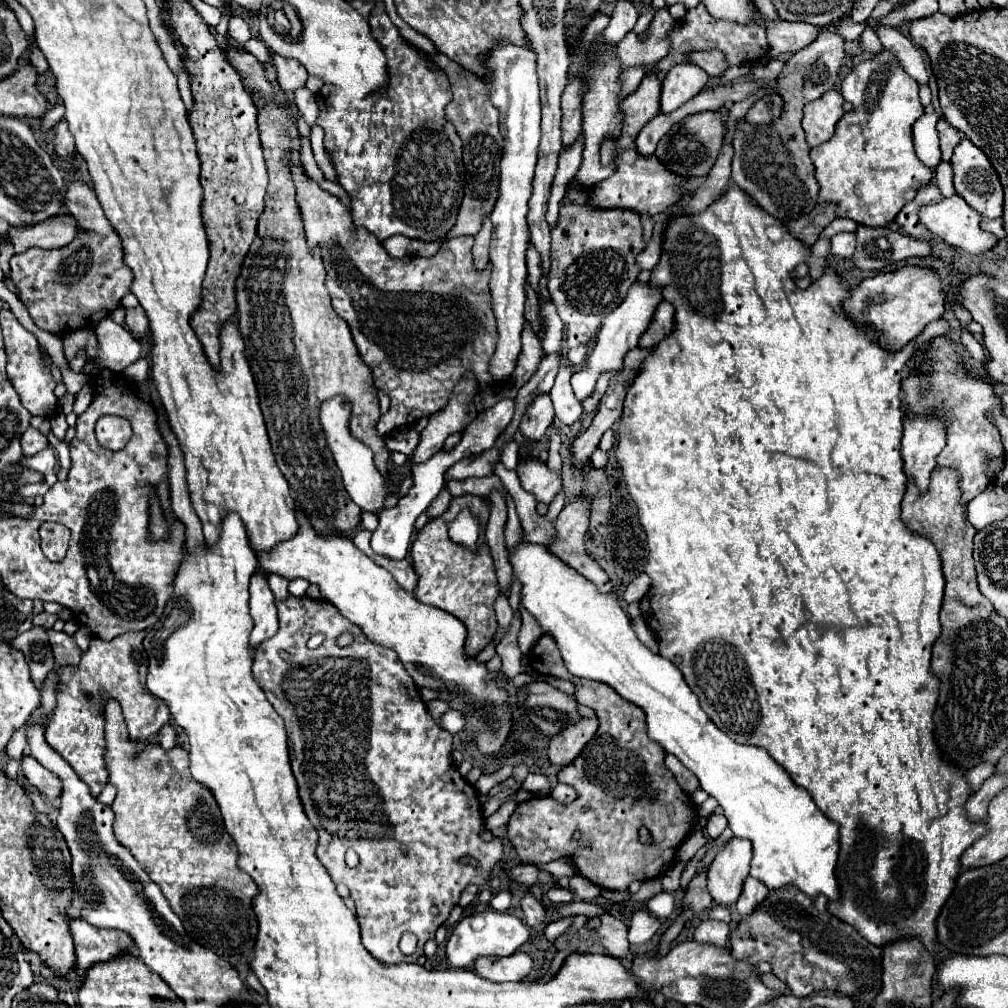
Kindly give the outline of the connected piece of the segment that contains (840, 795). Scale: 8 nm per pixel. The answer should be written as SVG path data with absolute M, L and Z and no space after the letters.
M730 185L726 189L726 193L722 193L704 213L700 213L700 215L684 215L684 213L680 213L680 215L672 217L670 223L668 223L668 229L666 229L666 235L664 235L662 257L660 257L660 263L656 265L656 269L652 271L650 283L652 285L660 285L664 289L662 291L664 299L670 301L676 307L676 323L674 323L674 331L660 345L656 345L654 353L642 363L642 369L640 369L638 377L634 379L632 387L628 389L628 395L626 395L626 401L624 401L624 413L622 413L618 435L616 435L618 437L618 445L614 449L616 457L618 457L618 463L622 467L622 473L624 473L626 485L628 485L628 493L636 501L638 517L640 517L640 523L644 525L646 541L648 541L646 575L652 579L652 585L650 585L650 591L646 593L646 597L642 599L640 609L642 609L642 615L644 615L648 627L652 629L652 633L658 639L660 655L670 659L672 663L676 663L676 667L684 673L684 679L686 679L688 687L696 693L696 697L700 699L700 707L708 713L708 717L728 737L732 737L736 743L756 745L756 747L766 749L768 755L786 769L790 779L798 787L804 787L812 795L812 799L818 805L818 809L826 817L830 817L834 823L840 825L840 851L838 851L838 865L836 865L836 879L838 879L838 887L840 887L840 899L836 899L836 903L828 903L828 911L834 917L838 917L840 921L844 921L844 923L852 925L854 929L858 929L860 935L866 941L870 941L872 945L876 945L876 947L886 947L888 941L894 943L894 941L900 941L904 937L922 937L920 941L924 941L924 947L932 955L938 955L940 945L938 945L938 939L936 939L936 915L940 915L940 907L944 907L948 895L952 893L952 887L956 885L956 879L960 875L960 857L962 857L962 853L978 837L982 837L988 831L988 827L986 827L986 821L972 821L966 815L964 805L966 805L968 795L970 795L970 785L966 781L966 773L960 771L960 767L952 767L952 763L944 763L944 759L940 759L940 751L936 751L936 741L932 739L932 727L934 727L932 715L934 715L936 701L938 701L938 685L940 685L940 681L936 679L936 675L930 669L930 659L932 659L932 645L934 645L934 641L940 635L938 613L940 613L940 605L942 605L944 577L942 577L940 555L938 555L934 543L928 537L922 537L922 535L906 531L904 521L900 519L900 503L902 503L902 497L904 497L904 491L906 491L906 475L904 475L904 463L902 463L902 455L900 455L900 447L902 447L902 443L900 443L902 441L900 381L902 381L902 369L906 367L908 359L914 355L916 347L920 347L922 343L928 343L932 337L938 337L938 335L946 333L950 329L950 325L948 325L946 319L938 319L938 321L930 323L920 333L920 337L910 341L906 347L902 347L896 353L888 353L888 351L884 351L882 347L878 347L874 343L874 339L872 339L874 333L872 331L856 327L852 321L848 321L842 315L842 305L840 303L842 303L844 297L850 295L850 291L842 289L840 277L832 269L832 263L828 263L826 273L818 281L810 283L808 289L798 289L794 285L794 281L790 279L790 271L794 271L794 267L798 263L806 263L808 257L810 257L810 249L806 245L802 245L798 239L792 239L792 235L786 231L786 227L781 221L770 217L764 209L754 205L748 199L748 195L740 187L736 187L736 185Z

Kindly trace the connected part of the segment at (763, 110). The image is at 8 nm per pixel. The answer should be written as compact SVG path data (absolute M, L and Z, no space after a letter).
M778 93L766 95L760 101L756 101L748 113L746 113L746 121L748 123L770 123L772 119L776 119L782 113L782 99Z

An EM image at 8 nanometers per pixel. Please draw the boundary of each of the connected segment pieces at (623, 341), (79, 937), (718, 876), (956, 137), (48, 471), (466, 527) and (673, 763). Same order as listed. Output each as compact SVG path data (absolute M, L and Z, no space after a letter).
M648 281L646 283L634 283L626 295L626 299L622 301L620 307L616 307L612 313L608 313L602 321L602 327L598 331L598 339L596 339L596 345L592 349L592 353L588 355L588 361L582 369L578 369L574 375L572 375L572 387L574 387L574 395L578 401L586 399L594 385L596 385L596 379L600 373L604 371L616 371L616 369L622 369L622 359L624 355L634 349L638 345L638 339L640 335L646 331L646 327L650 327L652 319L654 319L654 311L660 303L660 291L648 291Z
M84 919L70 921L74 945L76 945L76 959L78 967L76 973L82 977L92 965L112 961L124 953L132 953L132 939L124 935L124 931L104 931L84 923Z
M732 837L722 845L708 869L708 891L716 905L732 907L738 901L750 871L750 859L752 843L748 839Z
M944 117L938 121L938 135L940 135L940 149L942 149L942 161L950 161L954 147L964 139L964 133L956 127L952 127Z
M46 447L44 451L36 453L34 457L24 457L20 459L20 467L26 469L36 469L38 473L44 475L44 481L48 487L52 487L52 483L56 483L56 455L52 447Z
M462 509L460 515L456 515L456 519L450 521L448 535L460 547L464 547L468 551L476 551L476 543L478 543L478 535L480 535L480 523L478 523L478 519L474 519L472 513Z
M666 755L666 759L664 759L664 763L666 763L666 767L674 773L674 777L676 777L676 781L680 783L680 787L690 795L690 793L694 793L700 785L698 785L698 779L696 779L696 775L692 775L674 755Z

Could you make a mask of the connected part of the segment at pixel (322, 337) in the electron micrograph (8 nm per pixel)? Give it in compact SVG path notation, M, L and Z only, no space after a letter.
M236 43L226 49L226 55L230 57L232 67L240 73L246 89L250 93L260 89L268 101L266 107L262 107L260 99L252 95L254 103L260 107L258 127L270 181L264 197L266 207L258 219L258 235L236 281L238 319L246 341L248 363L256 379L260 409L266 419L276 465L290 483L298 505L316 531L328 533L338 529L348 533L358 527L362 509L342 487L340 471L322 437L318 413L322 401L334 395L344 395L352 405L352 435L374 451L376 467L388 473L390 451L384 445L384 437L376 431L380 405L374 393L372 371L366 363L362 363L348 323L344 323L332 307L332 297L324 287L326 269L322 265L320 249L316 247L312 253L306 247L292 173L280 163L284 155L290 155L294 165L302 165L298 129L286 111L274 103L272 87L266 81L260 63Z

